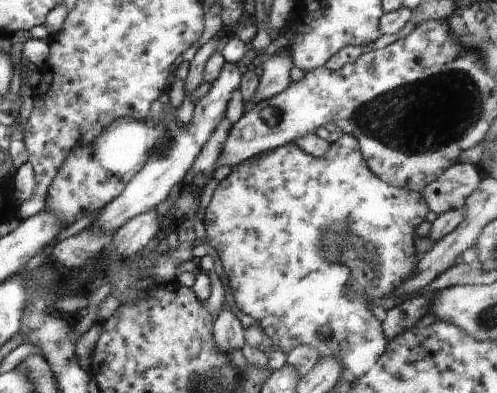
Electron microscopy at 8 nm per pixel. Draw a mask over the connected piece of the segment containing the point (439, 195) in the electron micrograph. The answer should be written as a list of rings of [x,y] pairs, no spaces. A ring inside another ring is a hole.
[[[456,163],[449,166],[438,180],[423,190],[429,210],[442,213],[462,207],[466,199],[479,187],[481,178],[474,164]]]

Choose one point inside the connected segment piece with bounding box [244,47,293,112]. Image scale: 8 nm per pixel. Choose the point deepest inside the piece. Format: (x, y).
(276, 70)

